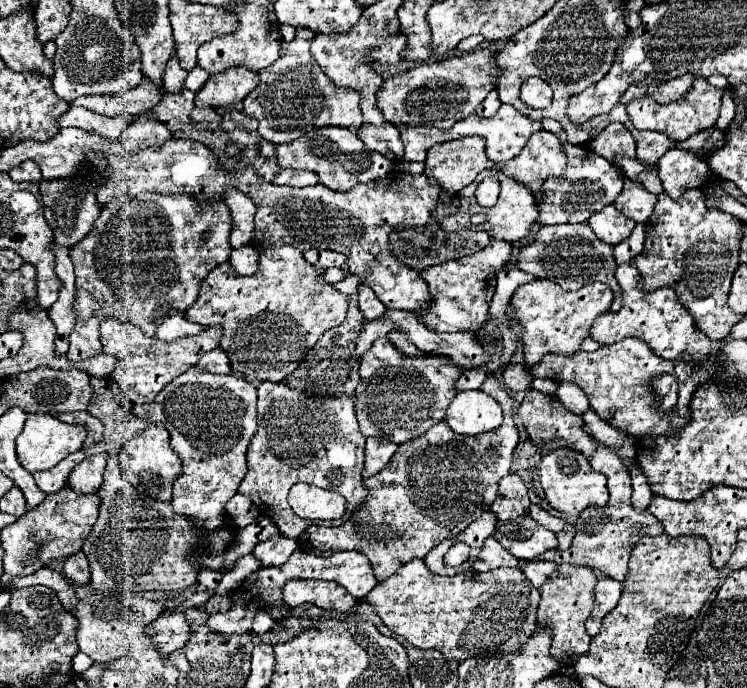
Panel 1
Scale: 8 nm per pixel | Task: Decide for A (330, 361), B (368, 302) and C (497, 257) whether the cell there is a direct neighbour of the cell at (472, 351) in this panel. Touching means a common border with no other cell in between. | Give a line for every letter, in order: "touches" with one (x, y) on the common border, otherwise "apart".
A: touches (355, 341)
B: touches (376, 318)
C: touches (440, 331)

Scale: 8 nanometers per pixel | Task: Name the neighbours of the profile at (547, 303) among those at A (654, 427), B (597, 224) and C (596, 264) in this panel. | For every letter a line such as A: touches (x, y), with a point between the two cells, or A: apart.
A: touches (555, 354)
B: apart
C: touches (581, 287)

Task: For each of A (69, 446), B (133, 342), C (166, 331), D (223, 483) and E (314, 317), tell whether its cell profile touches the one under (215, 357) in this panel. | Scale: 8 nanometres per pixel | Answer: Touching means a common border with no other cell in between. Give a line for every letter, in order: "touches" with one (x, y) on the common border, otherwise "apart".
A: apart
B: touches (205, 353)
C: apart
D: touches (210, 372)
E: touches (226, 355)

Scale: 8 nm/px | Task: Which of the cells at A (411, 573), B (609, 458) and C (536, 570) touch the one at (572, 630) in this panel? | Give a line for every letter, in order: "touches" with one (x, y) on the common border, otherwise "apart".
A: touches (537, 607)
B: touches (576, 565)
C: touches (551, 578)

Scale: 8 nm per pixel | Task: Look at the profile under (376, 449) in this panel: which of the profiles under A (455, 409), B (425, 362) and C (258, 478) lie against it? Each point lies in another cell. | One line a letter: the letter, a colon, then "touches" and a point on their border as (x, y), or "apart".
A: apart
B: touches (383, 437)
C: touches (364, 458)

